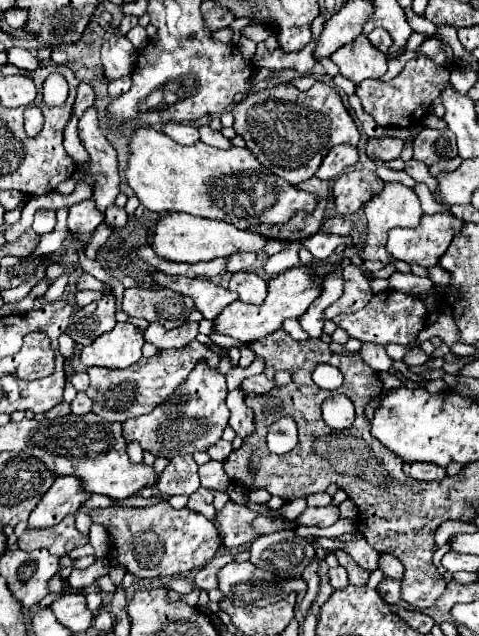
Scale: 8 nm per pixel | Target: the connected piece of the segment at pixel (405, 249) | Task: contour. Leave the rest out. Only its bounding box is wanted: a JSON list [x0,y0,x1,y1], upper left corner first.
[385,214,463,268]

